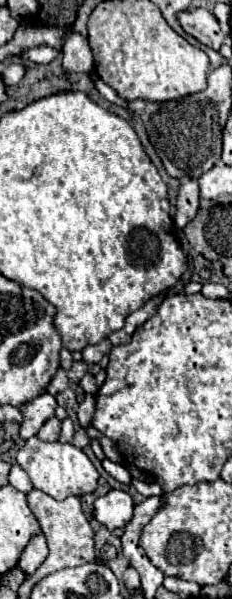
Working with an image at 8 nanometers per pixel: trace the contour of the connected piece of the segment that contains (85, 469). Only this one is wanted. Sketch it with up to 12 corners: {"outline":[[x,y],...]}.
{"outline":[[30,437],[16,461],[58,501],[94,493],[82,449]]}

